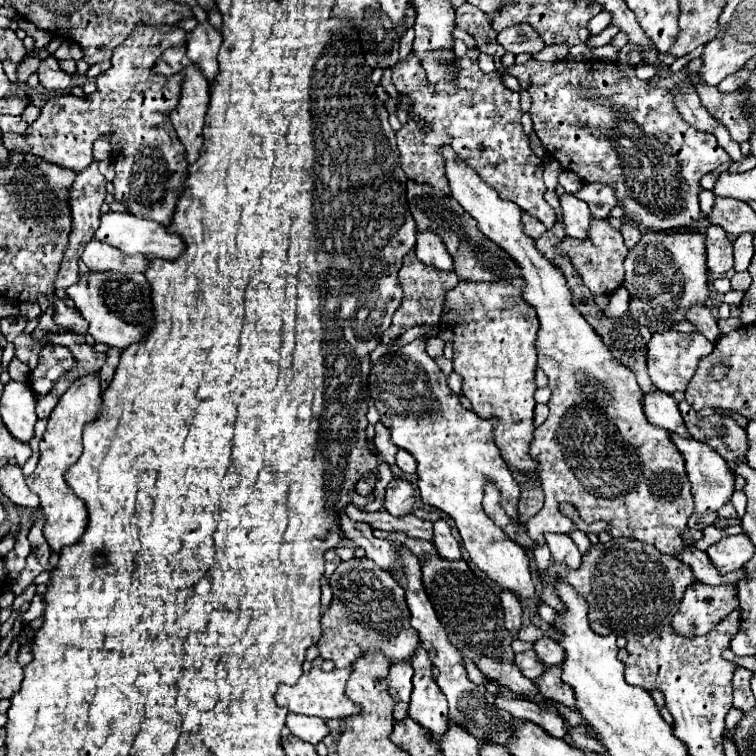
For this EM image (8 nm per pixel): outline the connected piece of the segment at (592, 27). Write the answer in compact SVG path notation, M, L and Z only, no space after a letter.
M603 10L594 16L588 23L588 29L591 35L602 32L611 22L611 14Z

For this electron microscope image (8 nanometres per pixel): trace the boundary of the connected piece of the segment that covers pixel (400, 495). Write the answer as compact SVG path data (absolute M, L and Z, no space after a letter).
M394 478L388 488L386 488L386 496L384 496L384 508L392 514L392 516L404 516L410 514L414 508L414 488L408 480L402 478Z

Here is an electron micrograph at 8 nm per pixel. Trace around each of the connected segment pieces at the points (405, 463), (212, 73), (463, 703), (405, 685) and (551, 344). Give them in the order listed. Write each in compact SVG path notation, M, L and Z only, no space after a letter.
M398 450L398 454L396 454L396 466L402 472L406 472L406 474L414 474L416 472L416 460L412 460L412 454L404 452L404 450Z
M198 24L198 28L188 34L186 54L210 84L216 80L216 74L220 70L216 60L220 44L222 44L222 34L214 30L210 24Z
M396 542L394 546L400 550L400 556L402 556L404 576L398 580L398 584L406 590L406 602L408 602L408 608L410 608L410 614L412 614L410 624L418 630L420 640L422 640L424 648L428 650L432 664L440 670L440 676L438 676L436 682L438 682L442 694L448 698L448 708L450 708L448 718L454 720L456 724L460 724L462 728L466 728L472 736L476 736L476 740L480 740L480 742L488 740L492 744L500 744L500 746L506 748L508 740L512 738L512 714L504 712L502 708L498 708L492 702L486 702L484 700L484 688L476 686L468 680L464 658L462 658L460 650L448 640L448 636L444 632L444 626L440 624L440 620L438 620L438 616L436 616L436 612L434 612L426 592L424 592L418 558L412 556L408 550L404 550L400 542Z
M408 660L404 662L392 662L390 664L390 674L388 674L388 692L396 700L394 706L394 720L400 722L408 714L408 704L410 704L410 692L412 692L412 664Z
M440 146L438 154L444 158L446 180L452 196L464 206L464 210L470 216L474 216L480 232L486 238L494 240L502 250L506 250L522 268L522 276L526 280L522 296L530 306L534 306L540 320L536 340L538 368L542 368L548 376L548 388L552 390L552 396L548 402L550 414L546 422L534 430L532 440L532 456L540 462L540 482L546 494L544 508L528 522L528 536L536 544L532 550L540 550L544 534L550 532L552 527L567 535L575 530L573 522L559 510L560 502L572 502L582 512L586 524L594 520L606 520L612 524L610 534L614 538L638 538L642 542L654 544L662 554L678 556L684 548L690 546L690 542L682 538L682 532L688 530L686 522L694 512L694 500L690 492L690 480L684 468L684 456L680 456L676 444L672 444L672 438L666 430L648 424L642 406L644 392L638 388L636 376L624 364L612 358L602 338L590 328L590 324L580 316L580 312L574 310L572 294L568 290L564 274L536 250L534 240L524 232L520 220L522 210L514 202L500 200L500 196L490 186L486 186L468 164L458 160L456 152L450 146Z

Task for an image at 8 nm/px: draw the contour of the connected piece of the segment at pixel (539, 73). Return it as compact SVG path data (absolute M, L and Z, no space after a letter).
M594 58L580 62L528 60L526 64L512 64L508 74L514 76L530 94L534 132L550 158L558 160L564 170L574 172L582 182L600 182L612 186L620 206L624 208L624 220L656 232L696 228L700 220L700 178L706 172L730 162L730 156L716 144L712 134L700 132L680 118L666 88L654 86L652 80L636 78L634 68L628 64L602 62Z

